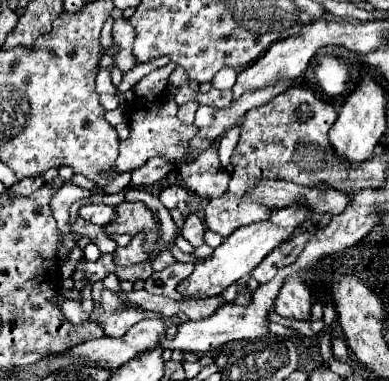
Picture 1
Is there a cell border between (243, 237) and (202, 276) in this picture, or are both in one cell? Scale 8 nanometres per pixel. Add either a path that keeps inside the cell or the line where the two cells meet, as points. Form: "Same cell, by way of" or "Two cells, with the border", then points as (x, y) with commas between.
Same cell, by way of (225, 257)

